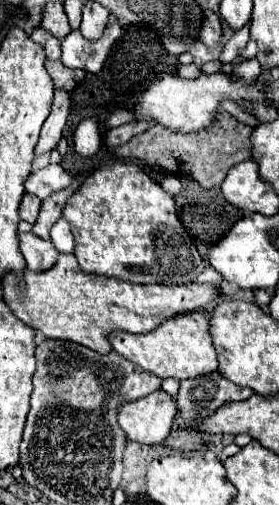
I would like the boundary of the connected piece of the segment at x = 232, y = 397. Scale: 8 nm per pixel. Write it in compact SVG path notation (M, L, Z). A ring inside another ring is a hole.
M217 371L195 379L185 379L181 381L177 395L177 427L191 431L191 425L203 423L203 419L213 415L213 411L219 407L235 401L245 401L251 395L253 391L249 387L239 387Z

